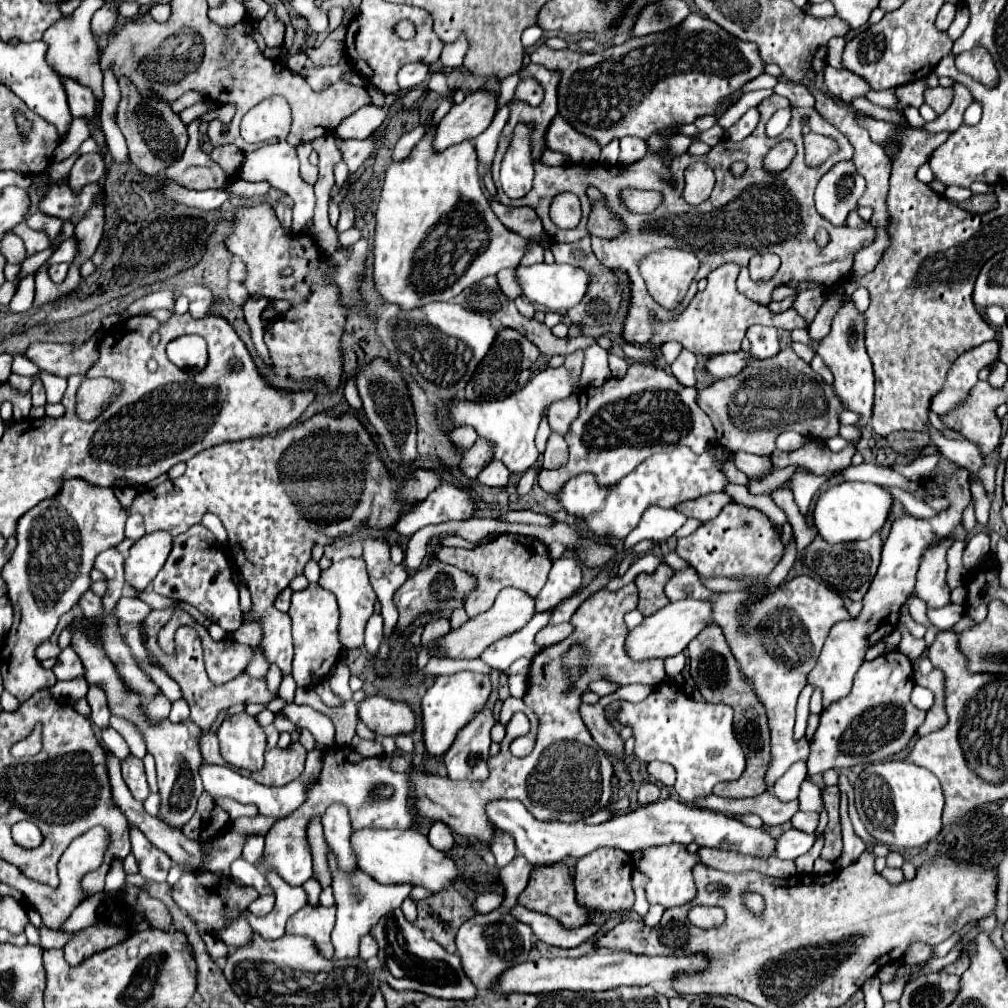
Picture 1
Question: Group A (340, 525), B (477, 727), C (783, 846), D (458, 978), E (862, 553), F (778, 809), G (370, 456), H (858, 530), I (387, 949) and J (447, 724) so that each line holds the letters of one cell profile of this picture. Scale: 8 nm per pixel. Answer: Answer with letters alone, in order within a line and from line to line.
A G
B
C
D I
E
F
H
J

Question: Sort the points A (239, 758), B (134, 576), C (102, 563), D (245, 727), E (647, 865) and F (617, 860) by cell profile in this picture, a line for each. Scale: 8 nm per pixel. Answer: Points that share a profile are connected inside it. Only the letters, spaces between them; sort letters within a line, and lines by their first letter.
A D
B
C
E
F

